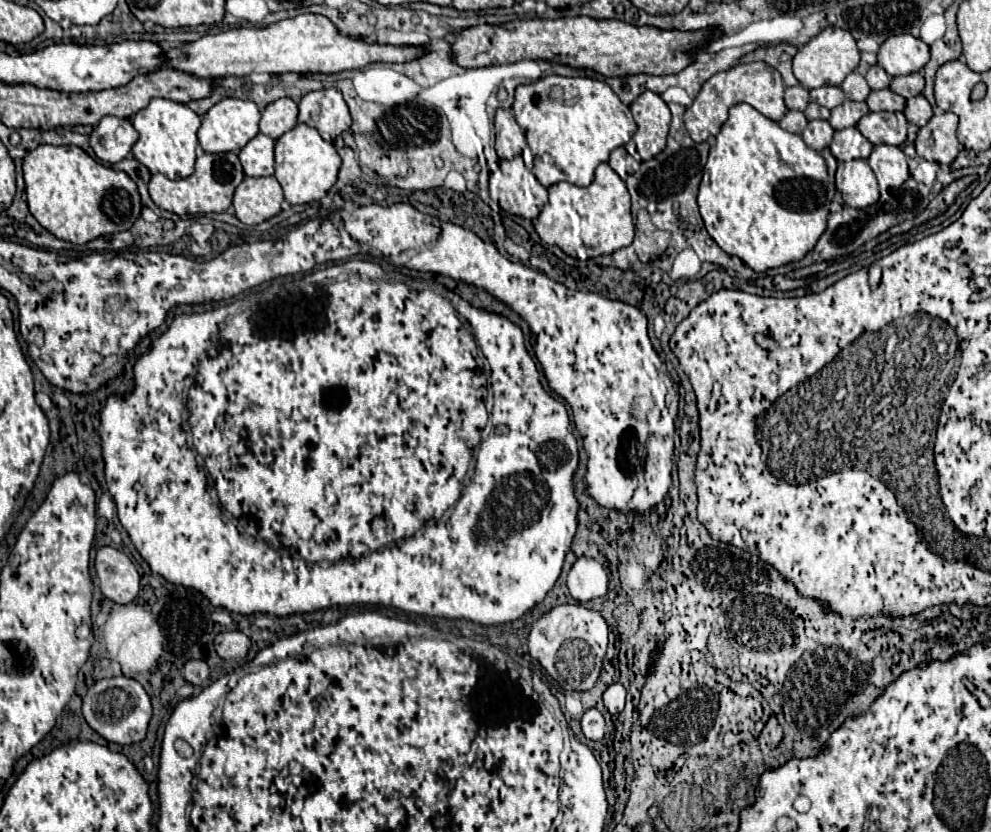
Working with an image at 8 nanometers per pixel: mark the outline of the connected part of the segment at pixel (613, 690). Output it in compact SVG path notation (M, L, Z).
M613 683L603 693L603 705L611 715L617 715L625 707L625 687L621 683Z

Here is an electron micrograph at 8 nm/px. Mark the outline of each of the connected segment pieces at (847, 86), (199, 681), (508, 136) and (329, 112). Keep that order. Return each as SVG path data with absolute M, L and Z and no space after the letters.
M853 71L853 73L849 73L845 77L845 81L841 83L841 91L851 101L865 101L869 97L869 93L871 93L865 77L859 71Z
M187 661L185 665L185 671L183 671L183 677L187 683L191 685L203 685L207 679L209 679L209 667L207 663L201 663L201 661Z
M497 109L495 115L495 151L501 159L513 159L521 155L523 147L527 145L525 133L517 125L513 113L509 109Z
M321 89L307 93L299 103L299 123L315 127L325 141L333 143L351 127L351 115L341 91Z

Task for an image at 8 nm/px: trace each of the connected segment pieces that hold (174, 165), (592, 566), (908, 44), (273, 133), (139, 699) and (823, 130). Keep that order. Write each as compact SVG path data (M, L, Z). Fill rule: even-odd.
M153 99L145 109L133 115L133 127L139 133L139 141L133 145L133 155L151 173L161 173L169 179L183 179L193 173L197 129L201 119L187 105L169 99Z
M580 558L567 575L567 589L573 599L587 603L607 593L607 573L594 559Z
M903 33L897 37L889 37L883 43L877 59L891 77L917 73L929 61L929 45L909 33Z
M285 97L265 107L265 111L261 113L259 131L271 139L279 139L295 125L297 125L297 103Z
M111 677L101 679L93 687L89 687L87 695L83 697L83 717L87 723L107 741L119 743L119 745L131 745L139 743L147 735L149 719L153 715L151 699L147 691L143 691L143 685L129 677Z
M809 121L807 129L803 131L803 141L815 149L815 151L823 151L825 147L829 147L831 139L833 139L833 127L827 121Z

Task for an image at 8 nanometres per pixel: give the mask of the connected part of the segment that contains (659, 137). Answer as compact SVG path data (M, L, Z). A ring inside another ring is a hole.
M643 91L631 105L637 133L625 145L627 152L638 161L647 161L665 149L671 111L667 103L653 91Z

